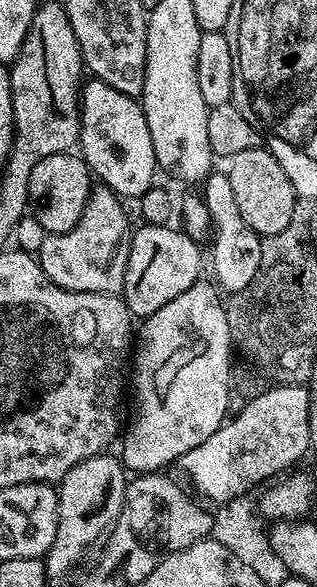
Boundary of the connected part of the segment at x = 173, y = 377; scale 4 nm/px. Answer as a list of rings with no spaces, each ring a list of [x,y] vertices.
[[[198,279],[183,294],[144,318],[140,325],[139,333],[135,335],[131,367],[133,411],[130,421],[128,418],[119,452],[126,470],[139,475],[160,472],[166,468],[165,465],[178,462],[183,454],[199,446],[224,424],[229,413],[227,407],[233,360],[226,306],[218,286],[210,280]]]

